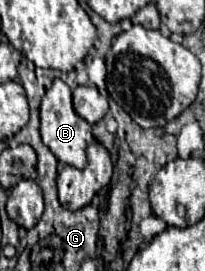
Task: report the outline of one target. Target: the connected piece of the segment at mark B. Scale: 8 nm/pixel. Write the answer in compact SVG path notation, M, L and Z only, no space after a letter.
M60 78L54 80L52 88L46 90L44 98L42 98L42 106L40 106L40 136L42 142L52 150L52 154L74 168L84 168L86 166L86 140L94 140L92 138L92 128L90 124L80 118L74 108L72 108L72 90L68 88L66 82L62 82Z

